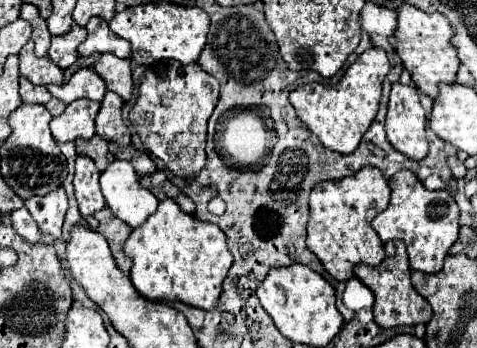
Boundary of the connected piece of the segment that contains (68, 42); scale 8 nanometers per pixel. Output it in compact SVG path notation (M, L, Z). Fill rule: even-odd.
M72 25L70 33L60 35L60 37L52 37L52 45L48 51L48 57L62 69L68 69L76 59L78 59L78 51L76 47L86 39L86 29L80 25Z

